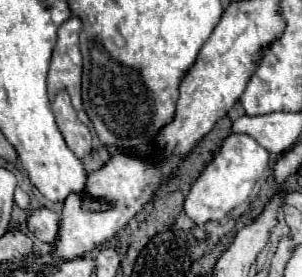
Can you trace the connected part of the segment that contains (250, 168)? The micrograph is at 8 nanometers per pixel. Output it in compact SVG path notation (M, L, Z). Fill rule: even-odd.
M230 135L224 139L220 151L214 155L214 159L204 167L204 171L194 181L186 201L184 211L186 215L196 223L206 221L220 221L226 217L234 207L248 201L256 181L264 177L270 163L268 151L250 135Z

